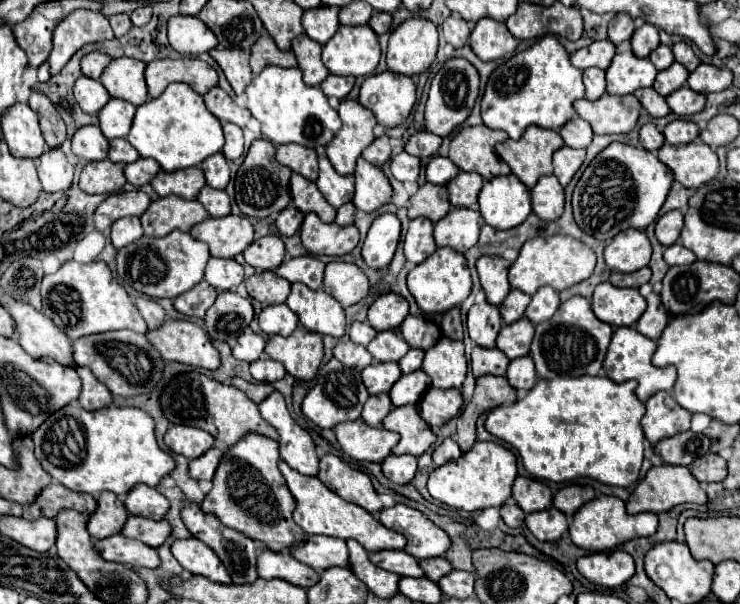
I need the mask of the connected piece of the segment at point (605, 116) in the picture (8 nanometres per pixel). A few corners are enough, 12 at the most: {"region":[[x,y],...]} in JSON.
{"region":[[634,95],[578,99],[576,113],[596,135],[636,127],[640,101]]}

